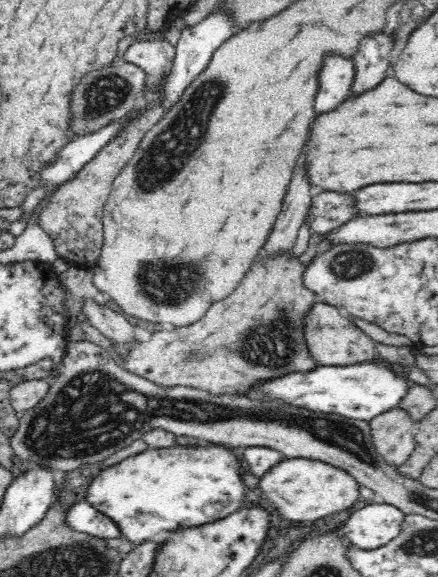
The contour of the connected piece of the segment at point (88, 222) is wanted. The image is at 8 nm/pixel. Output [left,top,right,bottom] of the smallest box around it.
[39,67,171,269]

